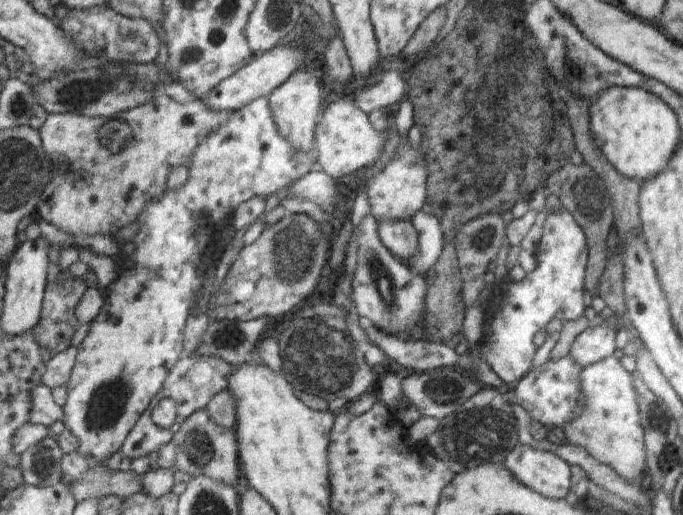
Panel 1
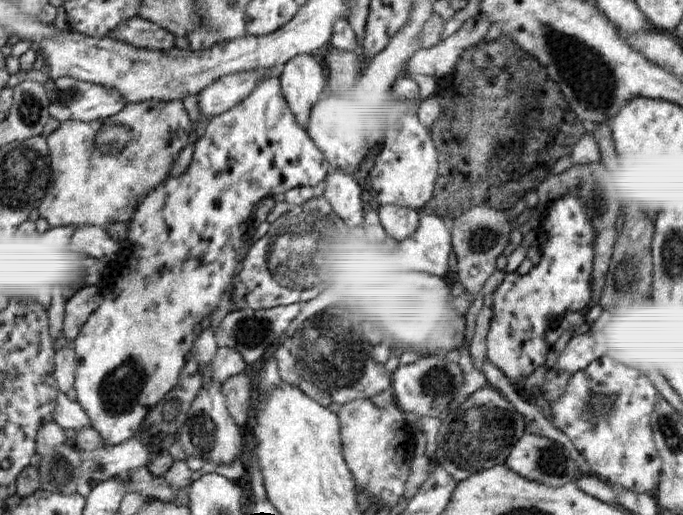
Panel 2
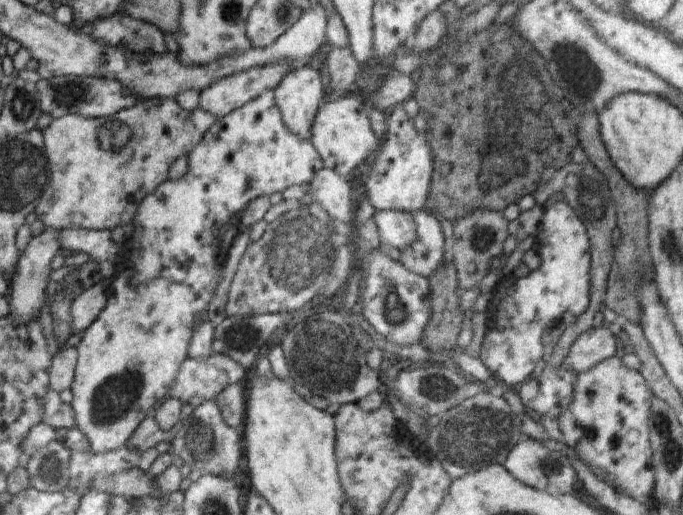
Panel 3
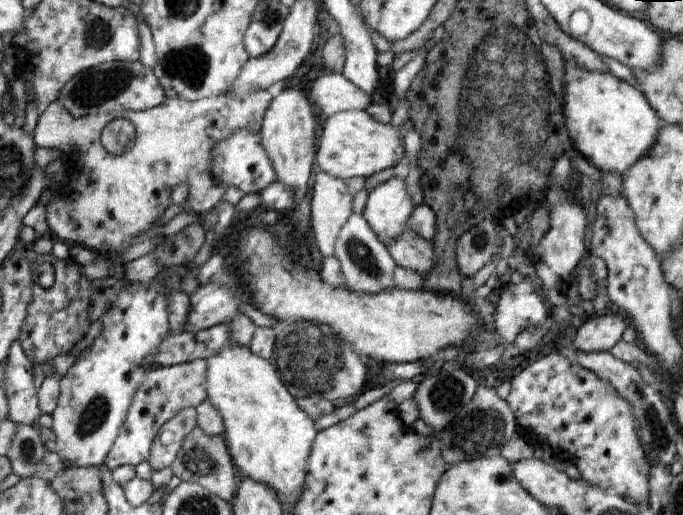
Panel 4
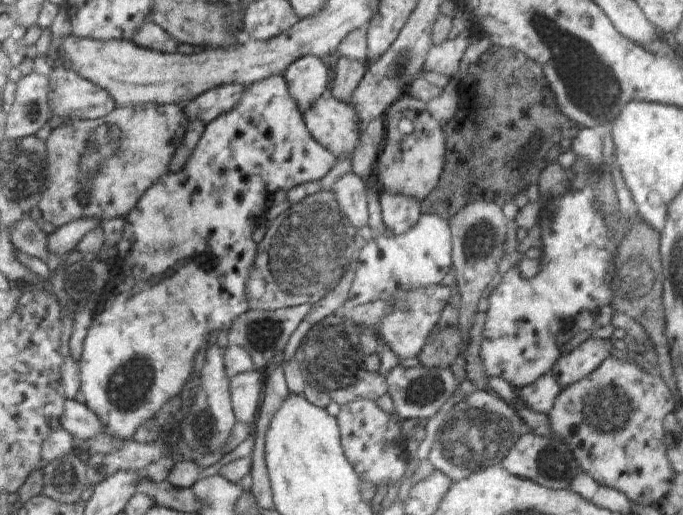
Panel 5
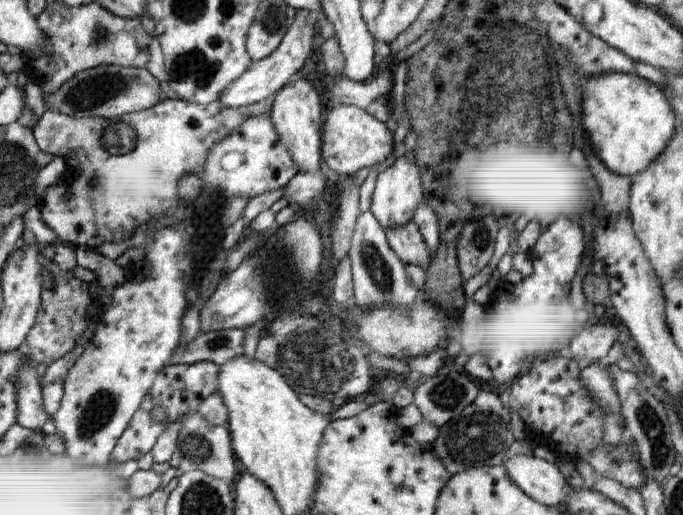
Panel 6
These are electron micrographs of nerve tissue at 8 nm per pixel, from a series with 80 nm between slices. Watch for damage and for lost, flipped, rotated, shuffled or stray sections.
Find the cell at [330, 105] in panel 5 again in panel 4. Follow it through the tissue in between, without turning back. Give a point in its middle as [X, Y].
[353, 145]

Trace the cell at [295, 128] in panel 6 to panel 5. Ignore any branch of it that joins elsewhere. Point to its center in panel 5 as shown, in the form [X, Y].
[307, 77]

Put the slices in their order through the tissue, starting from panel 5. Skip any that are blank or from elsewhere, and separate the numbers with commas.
5, 2, 3, 1, 6, 4

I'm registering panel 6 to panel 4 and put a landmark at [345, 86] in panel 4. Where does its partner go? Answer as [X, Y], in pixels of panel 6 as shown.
[343, 84]

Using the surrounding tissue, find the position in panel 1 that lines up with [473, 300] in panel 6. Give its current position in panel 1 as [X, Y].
[473, 299]

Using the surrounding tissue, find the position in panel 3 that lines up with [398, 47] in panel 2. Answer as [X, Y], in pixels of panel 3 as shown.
[402, 47]

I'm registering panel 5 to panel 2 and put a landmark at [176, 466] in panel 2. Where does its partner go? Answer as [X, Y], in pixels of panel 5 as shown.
[174, 468]

